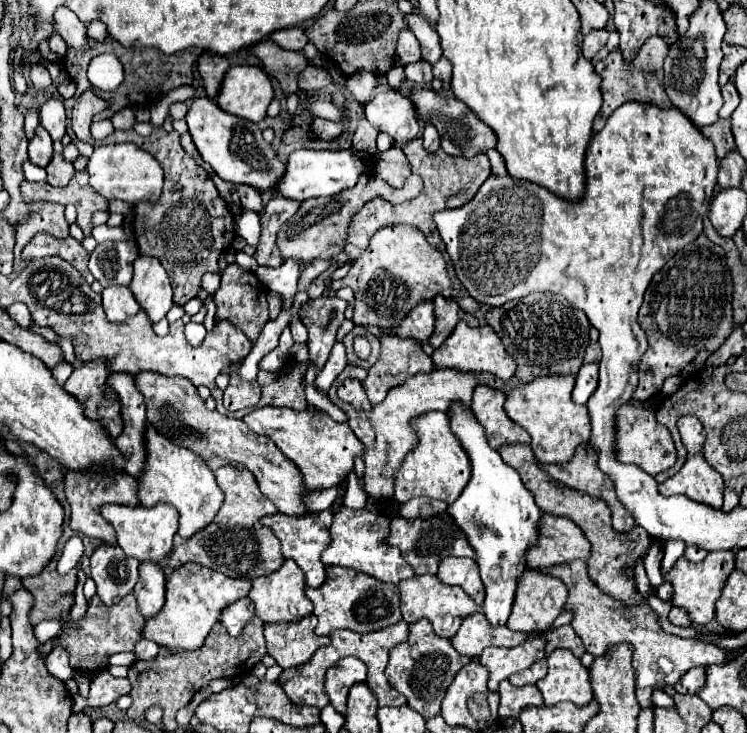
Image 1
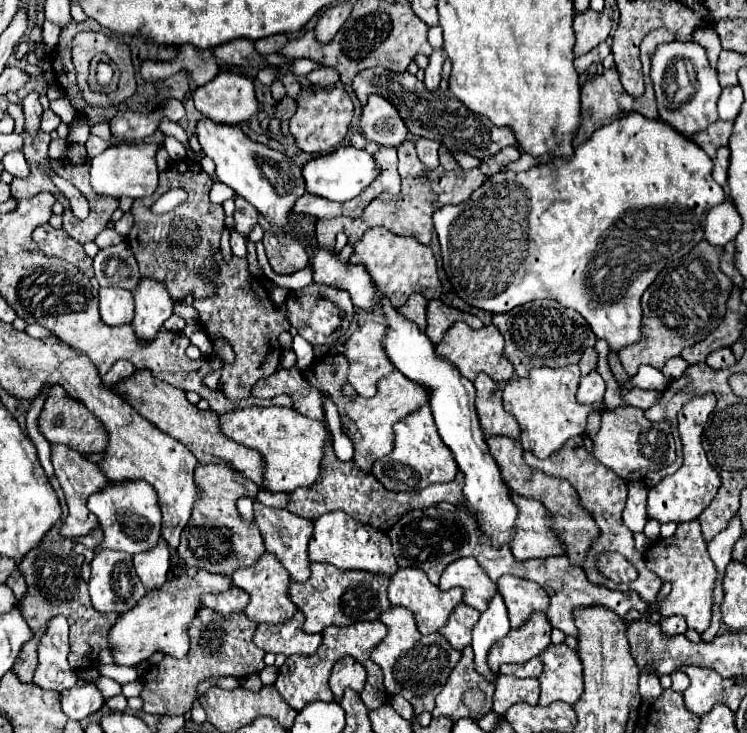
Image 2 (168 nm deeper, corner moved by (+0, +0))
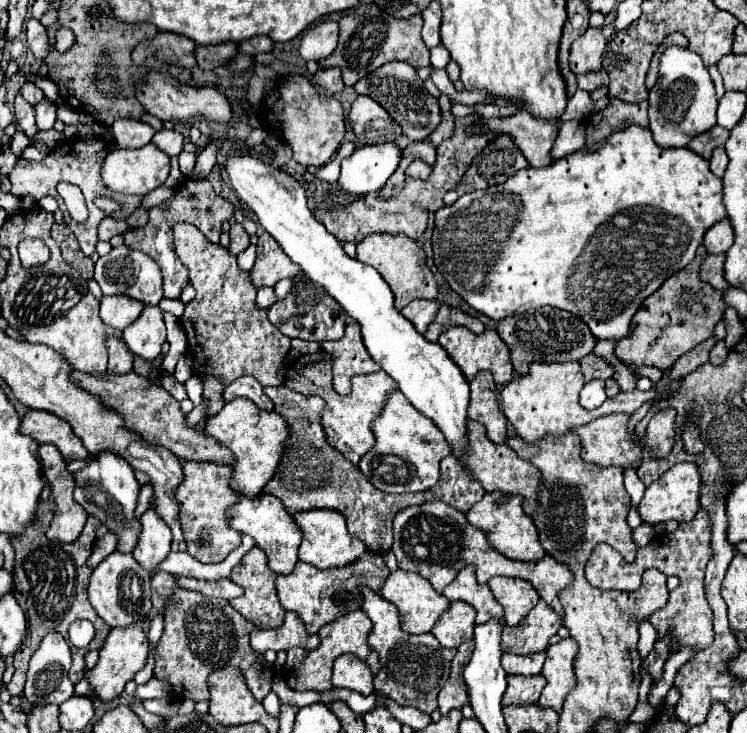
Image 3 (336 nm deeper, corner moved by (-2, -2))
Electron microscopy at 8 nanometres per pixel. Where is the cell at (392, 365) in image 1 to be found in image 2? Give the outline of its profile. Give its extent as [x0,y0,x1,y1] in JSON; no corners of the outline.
[343,321,395,397]

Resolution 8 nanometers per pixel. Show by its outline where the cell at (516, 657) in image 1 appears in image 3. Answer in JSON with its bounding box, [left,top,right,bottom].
[501,601,563,655]

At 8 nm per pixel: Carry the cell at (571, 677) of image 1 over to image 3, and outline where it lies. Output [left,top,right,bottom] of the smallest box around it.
[539,637,577,713]

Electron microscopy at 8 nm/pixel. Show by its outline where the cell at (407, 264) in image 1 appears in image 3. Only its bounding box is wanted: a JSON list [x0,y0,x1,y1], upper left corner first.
[357,235,437,311]

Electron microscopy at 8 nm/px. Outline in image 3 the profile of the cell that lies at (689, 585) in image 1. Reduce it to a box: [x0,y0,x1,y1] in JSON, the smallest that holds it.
[635,509,713,649]

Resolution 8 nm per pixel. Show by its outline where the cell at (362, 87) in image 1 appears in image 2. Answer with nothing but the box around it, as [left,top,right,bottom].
[353,67,519,159]

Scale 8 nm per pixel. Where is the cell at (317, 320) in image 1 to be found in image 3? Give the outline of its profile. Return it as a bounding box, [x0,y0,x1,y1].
[269,281,347,341]

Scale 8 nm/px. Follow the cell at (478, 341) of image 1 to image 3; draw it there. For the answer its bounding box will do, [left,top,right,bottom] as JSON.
[439,327,513,385]

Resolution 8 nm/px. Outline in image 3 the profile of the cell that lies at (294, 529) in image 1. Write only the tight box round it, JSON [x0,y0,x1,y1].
[229,493,301,573]

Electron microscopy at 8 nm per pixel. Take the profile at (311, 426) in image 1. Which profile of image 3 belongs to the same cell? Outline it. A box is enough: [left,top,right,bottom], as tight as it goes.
[205,397,289,497]

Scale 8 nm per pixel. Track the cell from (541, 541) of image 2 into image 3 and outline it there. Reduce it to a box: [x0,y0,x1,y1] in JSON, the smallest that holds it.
[469,491,545,561]

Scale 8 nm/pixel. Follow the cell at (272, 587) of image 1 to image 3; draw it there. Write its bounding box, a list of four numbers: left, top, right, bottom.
[231,547,285,629]

